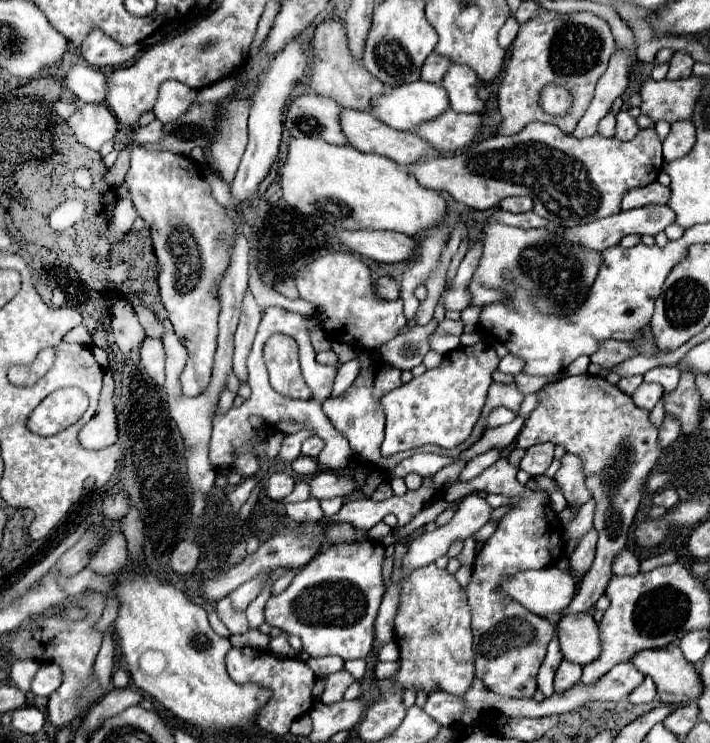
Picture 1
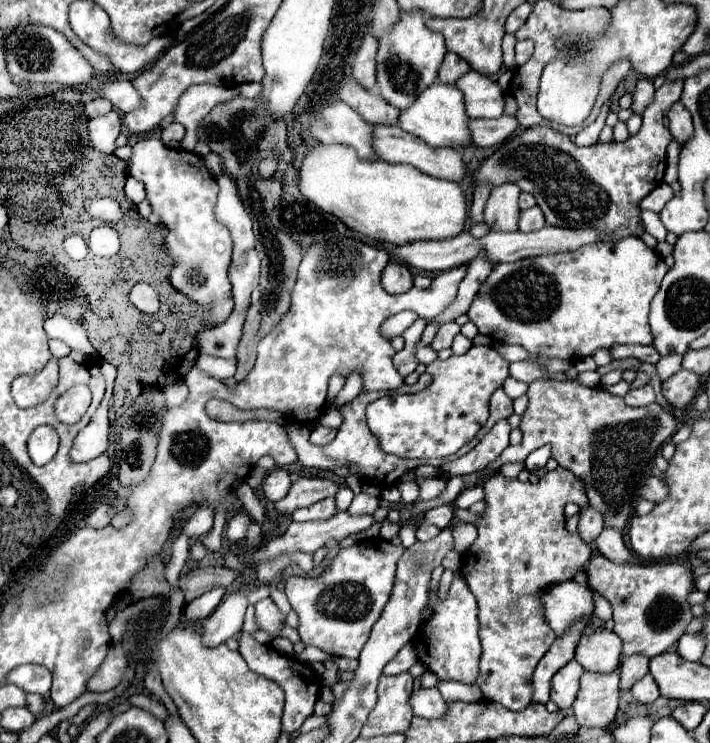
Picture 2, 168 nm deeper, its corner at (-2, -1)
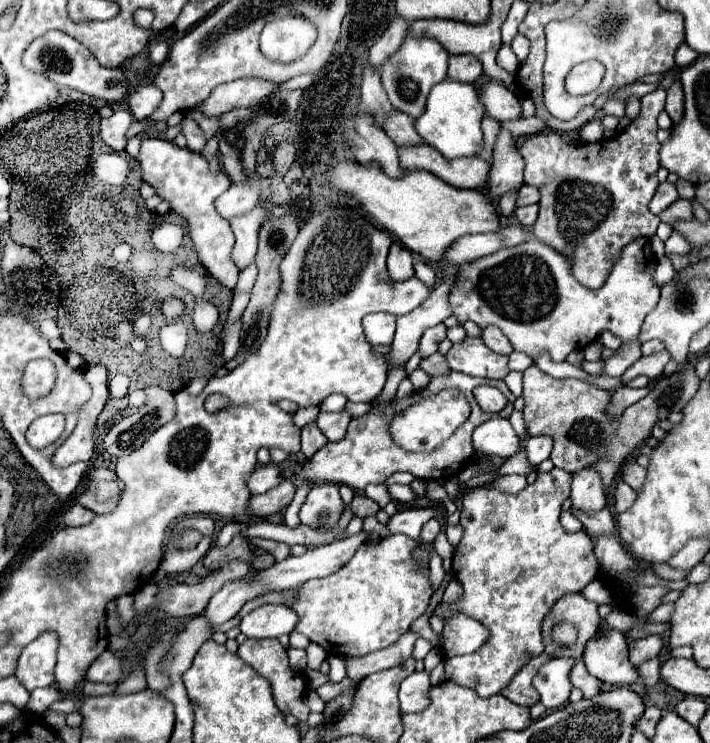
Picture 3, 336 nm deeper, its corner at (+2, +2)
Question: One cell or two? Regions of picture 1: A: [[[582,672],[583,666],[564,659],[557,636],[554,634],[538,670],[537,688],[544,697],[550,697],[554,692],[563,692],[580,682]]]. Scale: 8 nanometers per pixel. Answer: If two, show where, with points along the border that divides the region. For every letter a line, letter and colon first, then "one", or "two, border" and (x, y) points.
A: two, border (563, 658), (553, 676), (552, 687), (555, 691)

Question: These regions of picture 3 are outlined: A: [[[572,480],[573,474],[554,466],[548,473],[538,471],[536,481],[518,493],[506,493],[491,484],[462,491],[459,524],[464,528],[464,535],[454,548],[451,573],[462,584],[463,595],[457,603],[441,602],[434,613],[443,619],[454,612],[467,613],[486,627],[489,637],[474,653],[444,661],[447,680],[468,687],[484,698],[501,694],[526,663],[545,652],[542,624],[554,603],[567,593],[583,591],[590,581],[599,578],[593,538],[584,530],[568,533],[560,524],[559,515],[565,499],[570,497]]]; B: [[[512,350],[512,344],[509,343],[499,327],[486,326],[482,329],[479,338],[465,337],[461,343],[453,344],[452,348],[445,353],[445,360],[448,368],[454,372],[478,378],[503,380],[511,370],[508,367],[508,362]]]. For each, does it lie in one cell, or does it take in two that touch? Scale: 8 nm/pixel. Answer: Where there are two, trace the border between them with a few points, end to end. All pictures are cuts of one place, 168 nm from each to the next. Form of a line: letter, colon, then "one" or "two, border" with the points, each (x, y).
A: one
B: two, border (479, 338), (495, 352), (508, 355)

